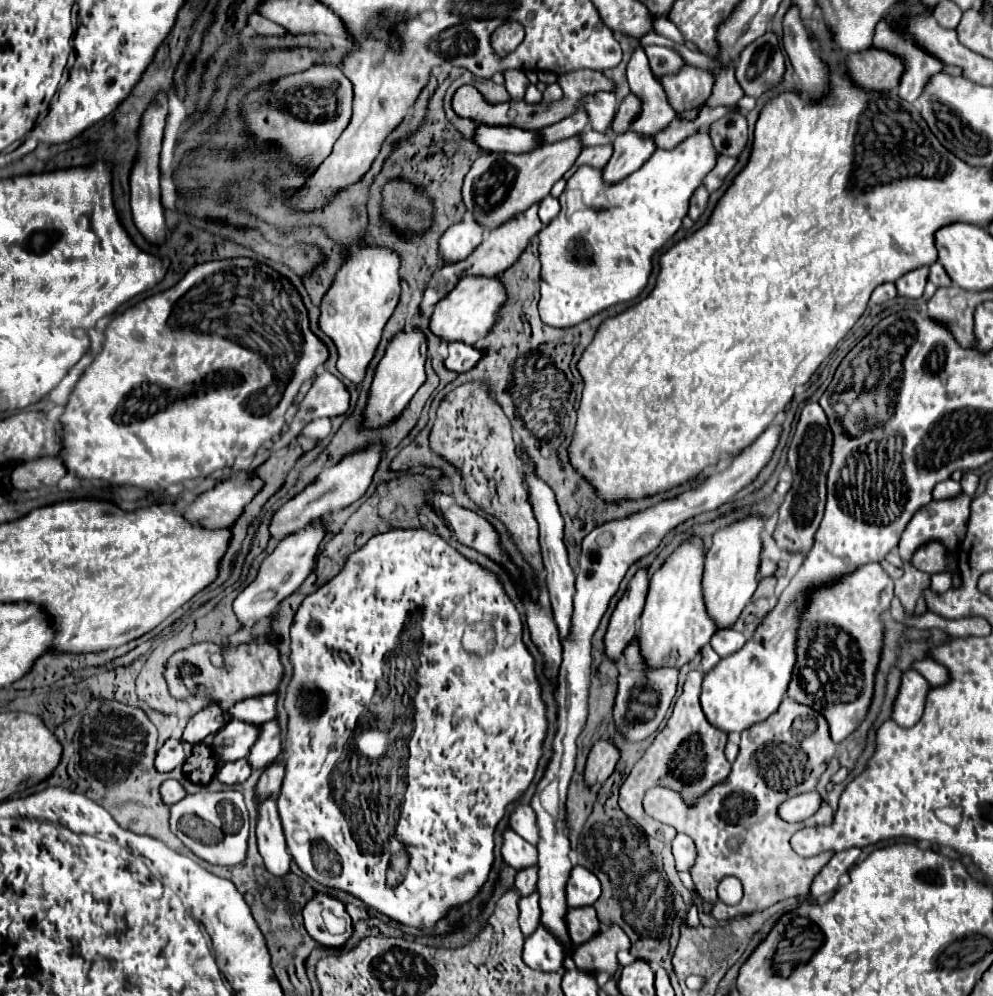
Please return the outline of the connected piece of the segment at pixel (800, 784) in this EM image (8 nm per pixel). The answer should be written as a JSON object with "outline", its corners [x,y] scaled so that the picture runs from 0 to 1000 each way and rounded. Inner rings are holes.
{"outline":[[[791,700],[787,704],[784,712],[770,726],[764,726],[762,730],[756,730],[754,734],[746,736],[744,758],[738,766],[734,780],[728,786],[714,792],[708,798],[708,802],[702,804],[700,810],[690,810],[688,802],[684,798],[678,798],[678,794],[670,794],[666,790],[652,794],[652,798],[648,802],[650,816],[656,818],[658,822],[670,826],[670,828],[680,830],[682,834],[694,838],[700,844],[702,866],[696,874],[696,881],[700,885],[702,897],[706,897],[706,901],[710,905],[718,907],[718,921],[720,923],[728,925],[728,923],[738,923],[742,919],[758,919],[758,917],[770,915],[772,911],[776,911],[784,905],[791,905],[795,901],[813,899],[815,887],[827,874],[827,870],[839,860],[839,856],[827,856],[827,862],[823,862],[823,860],[811,862],[811,860],[803,858],[797,852],[795,842],[805,830],[813,828],[813,824],[811,826],[791,826],[784,822],[782,810],[791,802],[795,802],[803,796],[821,794],[823,782],[827,780],[827,776],[833,770],[833,764],[839,758],[841,758],[841,746],[835,742],[831,722],[827,722],[827,718],[823,718],[817,710],[805,708],[803,704]],[[732,879],[742,881],[748,889],[748,903],[742,909],[730,909],[722,901],[722,889]]]}

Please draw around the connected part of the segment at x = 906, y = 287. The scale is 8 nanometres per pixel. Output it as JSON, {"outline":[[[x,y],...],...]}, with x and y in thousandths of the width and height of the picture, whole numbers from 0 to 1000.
{"outline":[[[925,268],[925,270],[919,270],[913,276],[905,278],[901,282],[905,296],[915,298],[915,300],[925,300],[930,296],[930,290],[934,284],[934,272],[936,272],[936,268]]]}

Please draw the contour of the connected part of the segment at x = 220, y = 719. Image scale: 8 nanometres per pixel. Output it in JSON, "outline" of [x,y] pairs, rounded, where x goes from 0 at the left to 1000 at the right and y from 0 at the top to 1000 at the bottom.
{"outline":[[[210,706],[204,714],[200,714],[198,718],[192,720],[192,724],[186,730],[184,744],[202,746],[210,738],[217,738],[223,730],[227,730],[227,726],[231,726],[231,722],[233,720],[229,716],[225,716],[221,706]]]}

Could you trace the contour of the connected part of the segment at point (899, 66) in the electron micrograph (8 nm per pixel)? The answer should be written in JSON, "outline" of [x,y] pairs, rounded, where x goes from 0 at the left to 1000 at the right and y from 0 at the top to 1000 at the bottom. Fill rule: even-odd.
{"outline":[[[873,49],[865,53],[855,53],[851,59],[855,67],[855,77],[869,89],[901,89],[911,71],[911,65],[899,53],[889,49]]]}

